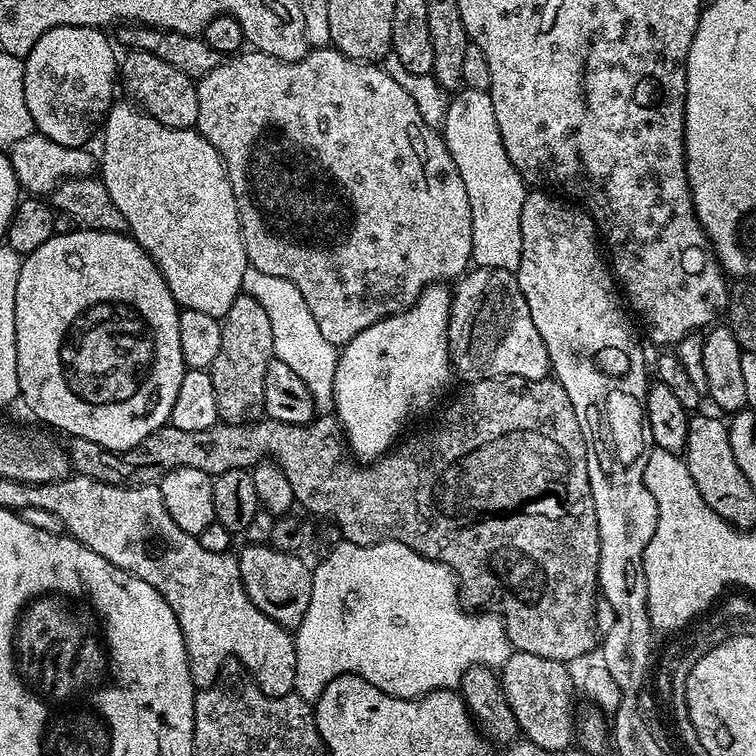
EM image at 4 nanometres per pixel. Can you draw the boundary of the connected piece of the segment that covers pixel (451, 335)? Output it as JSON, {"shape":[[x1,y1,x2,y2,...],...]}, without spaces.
{"shape":[[473,267,456,286,457,288,454,288,452,292,452,312,448,315,448,357,452,360,455,375,459,379,461,376,464,382,475,382,482,379,493,380,495,376,517,376,518,378,534,378,535,380,549,379,552,371,550,354,546,350,546,342,542,342,542,334,538,334,538,326,534,326,534,318,530,318,530,306,526,306,526,298,518,286,515,272]]}

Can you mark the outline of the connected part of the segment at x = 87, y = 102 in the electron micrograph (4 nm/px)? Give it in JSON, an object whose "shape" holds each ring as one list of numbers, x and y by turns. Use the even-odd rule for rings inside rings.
{"shape":[[58,26,46,30,42,34,42,38,38,38,38,42,34,42,34,46,30,50,30,54,23,57,24,61,24,93,26,94,26,110,30,110,30,118,32,119,32,127,39,135,50,138,54,142,58,142,58,146,70,146,71,148,83,148,89,142,92,131,97,131,98,125,103,121,111,110,114,97,112,91,118,88,118,56,116,60,116,52,112,49,112,44,108,41,107,31,99,28,87,28,86,26]]}

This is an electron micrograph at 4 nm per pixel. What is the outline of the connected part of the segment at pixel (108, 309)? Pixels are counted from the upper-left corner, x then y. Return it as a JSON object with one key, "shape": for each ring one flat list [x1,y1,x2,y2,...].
{"shape":[[77,230,70,234,53,234,38,250,27,253,20,261,18,286,14,294,14,330,16,331,16,357,18,358,18,382,20,396,24,404,44,424,65,432,65,437,90,438,90,442,98,442,100,448,110,452,124,452,128,448,138,446,150,434,165,427,172,419,174,398,178,398,178,389,182,386,182,378,186,365,182,358,182,341,178,335,178,322,182,309,176,303,174,294,170,294,170,286,166,286,166,278,158,270,158,266,142,250,142,246,133,240,131,235,123,232,94,232]]}

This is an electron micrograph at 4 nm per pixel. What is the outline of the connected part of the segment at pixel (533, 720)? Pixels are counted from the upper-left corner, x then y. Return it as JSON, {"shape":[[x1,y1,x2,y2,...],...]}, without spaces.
{"shape":[[513,651,499,673,500,685,504,687,510,710,514,710,514,718,518,718,523,739,553,754,566,751,578,736,578,688,575,683,572,685,568,668,569,665,562,660]]}

